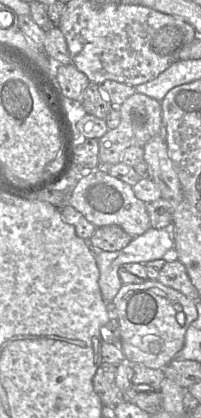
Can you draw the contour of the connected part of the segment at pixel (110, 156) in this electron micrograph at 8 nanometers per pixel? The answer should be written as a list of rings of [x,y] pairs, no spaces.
[[[135,93],[119,107],[121,120],[119,125],[99,139],[99,162],[117,164],[122,161],[123,152],[130,146],[143,147],[152,137],[160,134],[162,126],[161,102],[144,94]]]

